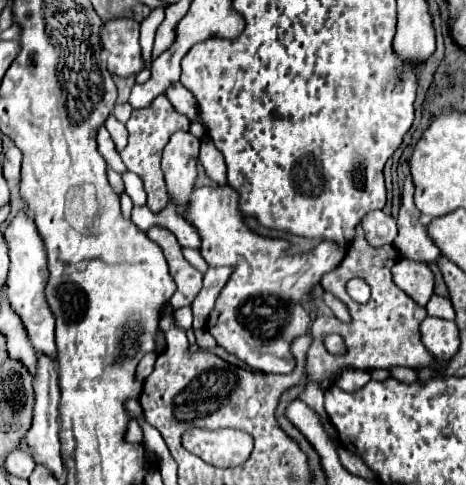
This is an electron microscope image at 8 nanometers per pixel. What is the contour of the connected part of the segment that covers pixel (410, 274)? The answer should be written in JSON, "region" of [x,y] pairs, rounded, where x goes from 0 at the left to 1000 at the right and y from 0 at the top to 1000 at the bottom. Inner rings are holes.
{"region":[[[858,534],[841,551],[841,575],[893,625],[901,625],[901,629],[918,625],[918,616],[927,608],[927,592],[931,592],[931,567],[927,567],[927,555],[918,546]]]}

